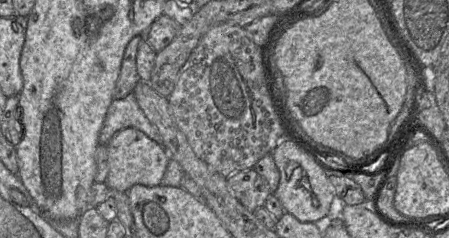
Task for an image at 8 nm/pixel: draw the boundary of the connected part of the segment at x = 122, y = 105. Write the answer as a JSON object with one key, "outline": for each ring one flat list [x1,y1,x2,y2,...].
{"outline":[[133,93,114,99,110,104,99,134,99,145,107,145,113,136,125,128,135,128,153,141,163,145,160,133,145,116]]}

